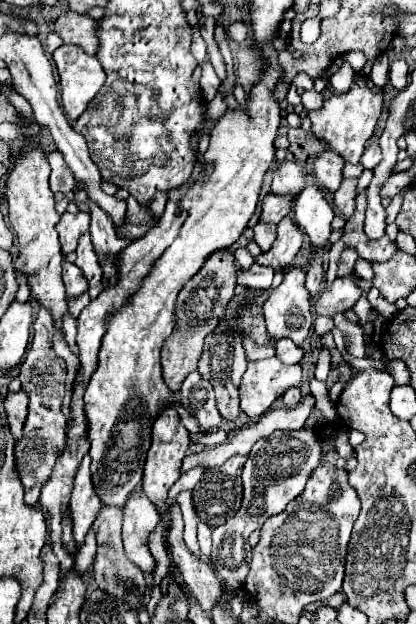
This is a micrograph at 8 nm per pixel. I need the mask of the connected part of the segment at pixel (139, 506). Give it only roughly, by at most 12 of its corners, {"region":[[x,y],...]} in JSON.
{"region":[[142,487],[130,493],[122,541],[126,557],[152,573],[148,535],[160,523]]}

